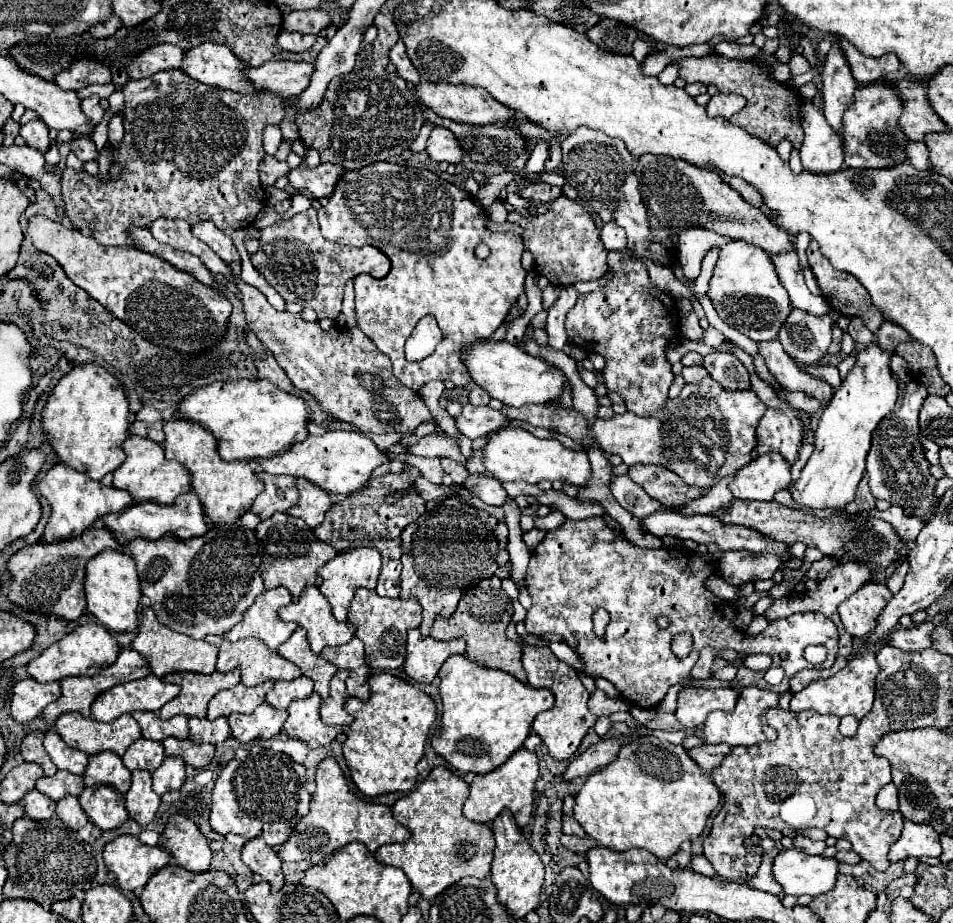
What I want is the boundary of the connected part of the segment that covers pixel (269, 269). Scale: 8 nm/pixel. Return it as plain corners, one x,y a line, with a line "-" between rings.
315,208
263,228
259,250
251,254
251,262
265,276
265,280
285,298
285,302
297,302
305,308
313,308
319,318
331,320
341,314
343,286
349,278
355,278
363,272
375,278
383,278
391,268
389,258
373,246
355,248
325,240
319,232

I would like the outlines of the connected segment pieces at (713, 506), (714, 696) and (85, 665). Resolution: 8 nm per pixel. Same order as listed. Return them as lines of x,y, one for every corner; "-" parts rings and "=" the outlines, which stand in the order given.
723,478
715,488
711,488
707,494
703,494
703,498
695,498
695,502
691,502
691,506
683,506
683,510
679,510
679,514
719,514
719,510
723,506
731,506
733,496
727,488
731,478
=
681,688
675,716
685,728
697,728
705,724
705,718
713,710
731,712
737,696
739,692
735,688
=
83,624
73,632
69,632
65,638
61,638
59,642
45,648
35,660
27,664
27,672
37,682
55,682
65,676
95,676
99,674
99,670
105,670
107,666
111,666
117,654
119,654
119,646
103,626

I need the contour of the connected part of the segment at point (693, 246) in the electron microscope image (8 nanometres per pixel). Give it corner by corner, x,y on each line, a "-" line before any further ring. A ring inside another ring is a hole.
683,228
679,232
679,252
677,260
681,262
683,276
695,280
699,276
701,260
711,246
725,246
729,240
707,230
707,228

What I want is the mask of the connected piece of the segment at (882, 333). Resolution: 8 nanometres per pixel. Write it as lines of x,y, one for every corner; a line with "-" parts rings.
883,322
881,328
879,328
879,332
877,332
877,344
883,350
897,352
897,346
903,344
903,342
909,342
909,340
911,340
909,334
903,328
899,328
899,326
891,324
891,322

